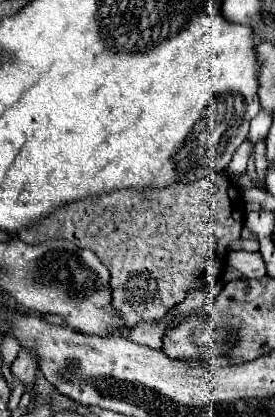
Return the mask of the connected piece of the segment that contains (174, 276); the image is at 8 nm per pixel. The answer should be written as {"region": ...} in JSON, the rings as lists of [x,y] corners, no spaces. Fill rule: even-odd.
{"region":[[[203,178],[195,184],[171,186],[171,190],[161,190],[155,196],[157,198],[151,198],[151,202],[143,202],[139,194],[133,194],[131,190],[119,190],[103,198],[73,202],[71,206],[59,210],[59,214],[47,218],[43,226],[19,232],[19,238],[27,244],[41,244],[45,242],[45,238],[63,238],[73,242],[77,248],[87,248],[95,252],[111,274],[111,306],[119,312],[123,326],[135,328],[139,322],[161,320],[173,306],[177,306],[187,296],[187,292],[211,284],[211,278],[217,276],[219,268],[217,254],[227,254],[227,244],[241,236],[245,210],[241,210],[243,198],[237,186],[223,178]]]}

